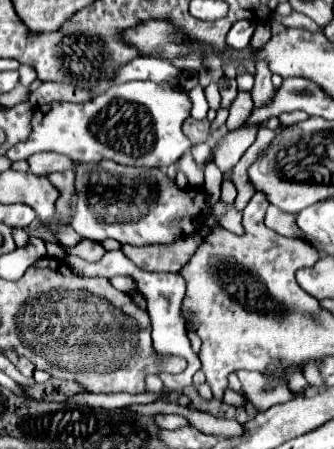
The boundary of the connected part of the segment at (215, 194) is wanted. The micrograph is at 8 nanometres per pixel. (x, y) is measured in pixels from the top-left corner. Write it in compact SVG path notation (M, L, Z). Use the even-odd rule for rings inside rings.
M214 162L209 163L204 169L204 189L208 202L213 205L220 199L221 182L223 173L218 169Z

